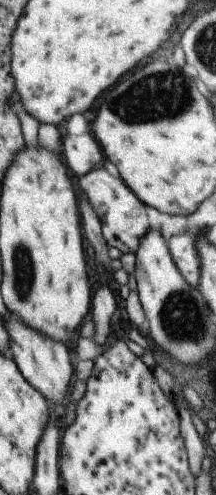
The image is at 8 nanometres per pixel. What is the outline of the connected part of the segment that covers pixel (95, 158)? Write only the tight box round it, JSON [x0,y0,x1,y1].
[62,133,103,177]

